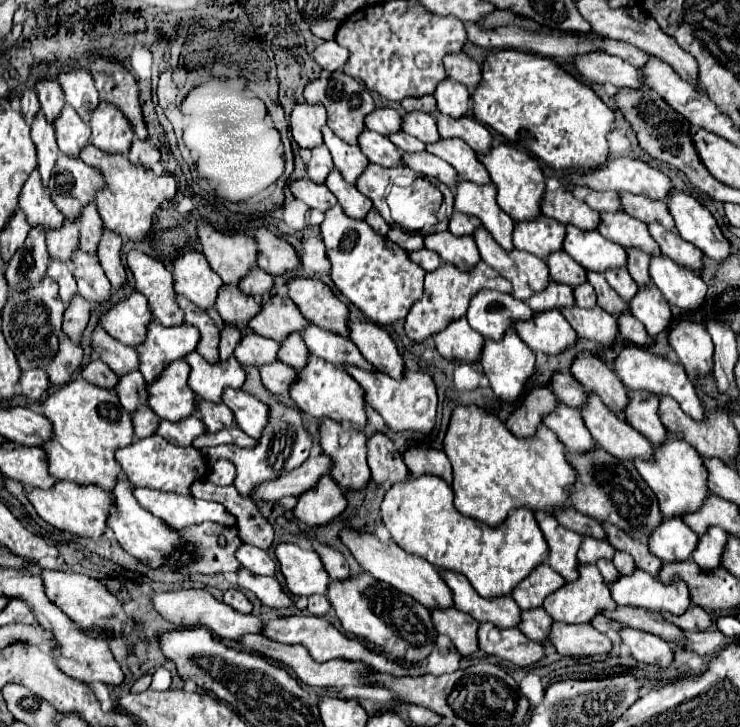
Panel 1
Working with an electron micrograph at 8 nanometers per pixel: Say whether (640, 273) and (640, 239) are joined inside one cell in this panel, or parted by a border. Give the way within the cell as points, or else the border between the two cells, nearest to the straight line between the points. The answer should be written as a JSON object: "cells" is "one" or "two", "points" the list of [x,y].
{"cells":"two","points":[[627,250],[632,248],[638,249],[639,251],[643,251],[643,253],[646,253],[650,258]]}

